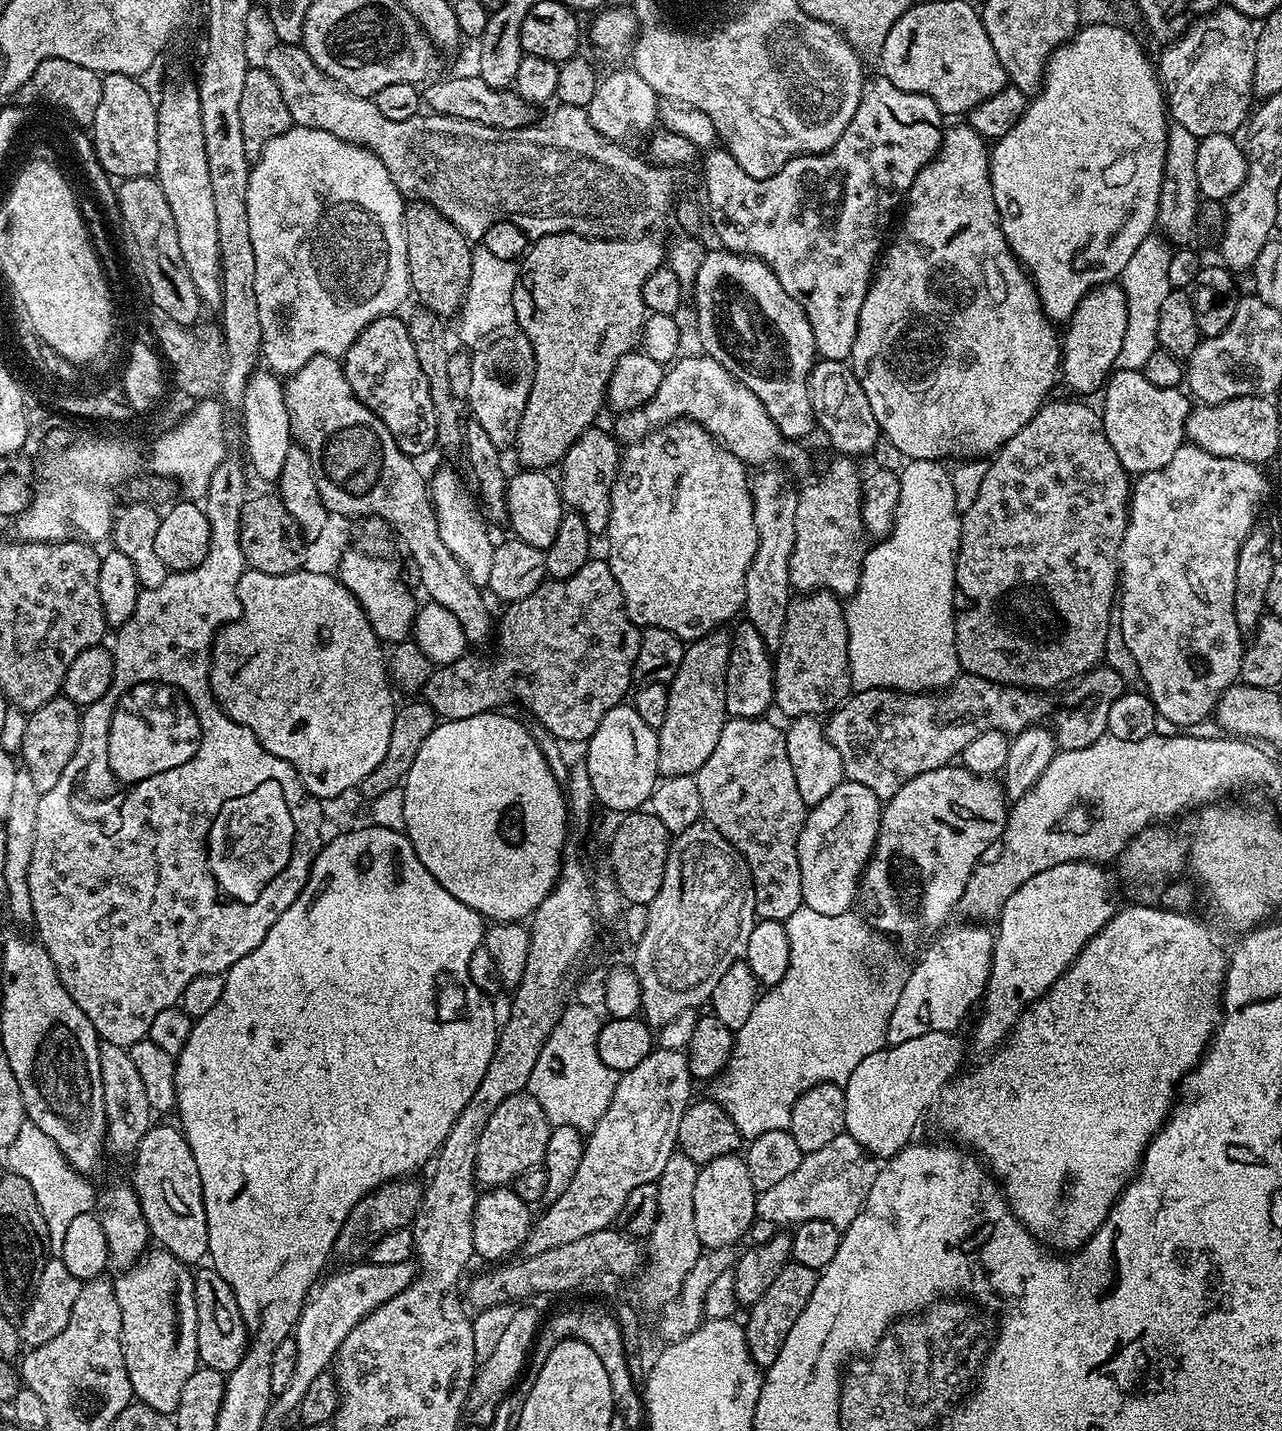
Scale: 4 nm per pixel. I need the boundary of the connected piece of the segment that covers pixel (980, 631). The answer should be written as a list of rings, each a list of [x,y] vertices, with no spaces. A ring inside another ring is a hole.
[[[1056,400],[1045,403],[1034,414],[1034,418],[1030,418],[1030,422],[1026,426],[1022,426],[1022,430],[1018,430],[1018,434],[1014,434],[1014,438],[1010,438],[999,452],[991,457],[988,469],[986,470],[986,478],[982,478],[982,487],[978,489],[978,499],[974,502],[974,506],[970,506],[970,510],[962,513],[960,522],[960,551],[956,558],[956,591],[958,593],[954,607],[956,610],[956,653],[958,654],[958,662],[961,669],[967,675],[981,676],[987,680],[993,680],[995,684],[1014,684],[1018,688],[1027,688],[1029,690],[1045,690],[1044,688],[1056,688],[1059,684],[1067,685],[1069,682],[1075,681],[1077,678],[1089,672],[1090,669],[1097,667],[1101,663],[1100,660],[1104,656],[1104,647],[1108,644],[1108,623],[1114,620],[1114,605],[1118,600],[1118,585],[1120,583],[1120,547],[1124,541],[1124,531],[1128,525],[1128,502],[1130,499],[1130,474],[1122,466],[1122,462],[1118,462],[1118,454],[1114,454],[1114,446],[1110,446],[1110,438],[1106,438],[1106,430],[1104,429],[1104,421],[1101,413],[1096,412],[1088,404],[1079,404],[1076,400]]]

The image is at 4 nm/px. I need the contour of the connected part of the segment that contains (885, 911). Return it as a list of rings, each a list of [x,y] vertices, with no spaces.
[[[949,766],[910,778],[883,805],[876,850],[860,875],[858,908],[863,919],[889,937],[912,936],[934,927],[943,918],[948,903],[959,897],[970,874],[981,863],[983,852],[1003,837],[1009,811],[1001,781],[991,776],[976,776],[969,768]]]

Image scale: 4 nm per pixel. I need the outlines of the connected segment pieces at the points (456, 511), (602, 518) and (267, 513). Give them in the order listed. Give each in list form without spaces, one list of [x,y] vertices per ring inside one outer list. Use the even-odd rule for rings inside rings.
[[[440,468],[430,476],[430,501],[436,511],[438,534],[442,534],[442,542],[454,558],[458,558],[462,570],[466,570],[466,578],[474,582],[481,590],[487,589],[490,582],[490,569],[494,562],[496,544],[488,533],[489,525],[482,515],[481,509],[469,496],[467,488],[460,481],[460,476],[452,468]],[[472,498],[472,500],[471,500]],[[488,527],[488,528],[487,528]]]
[[[600,426],[587,428],[573,442],[558,465],[560,497],[571,511],[581,516],[592,534],[598,534],[598,532],[604,534],[608,531],[612,487],[622,459],[621,445],[609,433],[608,436],[600,429]]]
[[[249,495],[242,506],[240,519],[240,545],[244,563],[253,572],[262,574],[290,574],[303,569],[306,537],[298,522],[290,518],[290,510],[280,501],[279,495]]]

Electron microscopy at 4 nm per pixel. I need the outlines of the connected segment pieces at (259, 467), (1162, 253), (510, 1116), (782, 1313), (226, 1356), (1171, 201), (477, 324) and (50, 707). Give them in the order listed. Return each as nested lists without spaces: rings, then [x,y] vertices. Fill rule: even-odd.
[[[257,371],[248,381],[242,401],[243,408],[244,440],[248,443],[248,458],[252,462],[252,468],[264,480],[279,481],[282,465],[286,462],[286,454],[293,439],[290,414],[284,397],[284,384],[271,371]]]
[[[1153,234],[1142,238],[1142,246],[1134,250],[1126,270],[1118,277],[1118,283],[1126,294],[1126,338],[1122,338],[1122,350],[1118,350],[1116,368],[1119,370],[1141,371],[1160,347],[1158,342],[1158,314],[1162,314],[1162,301],[1174,289],[1170,286],[1170,258],[1173,245],[1163,235]]]
[[[522,1091],[506,1098],[486,1122],[482,1138],[478,1138],[476,1182],[485,1189],[511,1185],[522,1173],[543,1165],[546,1142],[550,1142],[553,1125],[546,1118],[546,1110],[538,1106],[538,1098]]]
[[[789,1262],[782,1270],[782,1274],[774,1278],[766,1294],[762,1294],[762,1298],[758,1298],[758,1302],[747,1309],[748,1320],[743,1321],[746,1346],[757,1368],[771,1369],[774,1358],[780,1356],[782,1342],[788,1340],[790,1330],[798,1322],[798,1314],[806,1310],[806,1302],[812,1299],[816,1283],[818,1283],[817,1269]]]
[[[204,1266],[195,1273],[193,1282],[194,1302],[197,1303],[199,1363],[222,1373],[233,1372],[242,1362],[250,1343],[248,1328],[238,1308],[236,1296],[230,1286],[211,1266]],[[204,1268],[204,1269],[203,1269]]]
[[[1175,122],[1168,125],[1168,153],[1166,154],[1166,166],[1164,167],[1164,181],[1160,191],[1158,202],[1158,214],[1156,215],[1156,228],[1173,245],[1180,246],[1191,238],[1192,232],[1197,231],[1198,217],[1202,197],[1198,190],[1198,173],[1196,159],[1198,158],[1199,139],[1190,134],[1181,124]]]
[[[482,246],[473,247],[470,286],[466,290],[464,301],[460,304],[458,315],[454,320],[456,332],[460,335],[462,343],[472,344],[471,346],[483,345],[489,338],[503,333],[515,321],[514,286],[517,271],[517,261],[498,258]]]
[[[55,696],[46,706],[27,713],[24,733],[20,736],[19,759],[26,770],[30,770],[30,779],[38,786],[40,793],[50,790],[62,778],[66,766],[70,766],[70,758],[74,758],[74,750],[78,750],[80,741],[81,709],[67,696]]]

